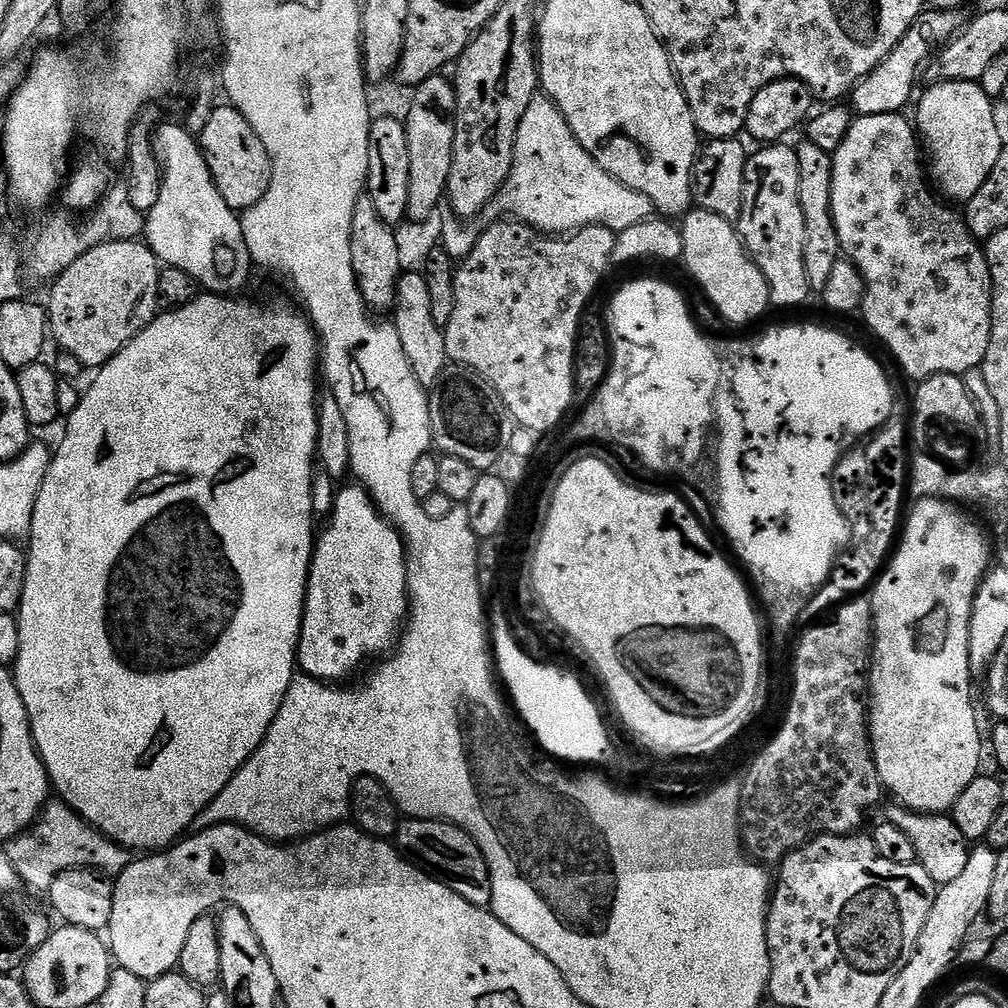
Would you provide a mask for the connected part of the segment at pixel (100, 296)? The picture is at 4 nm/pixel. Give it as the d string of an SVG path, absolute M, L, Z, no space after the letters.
M139 239L110 240L94 246L74 266L57 276L46 303L51 335L67 355L78 358L85 369L99 370L158 315L161 263L147 243Z

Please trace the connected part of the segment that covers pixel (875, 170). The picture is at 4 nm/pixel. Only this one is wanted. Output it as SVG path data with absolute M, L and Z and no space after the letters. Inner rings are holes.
M874 114L853 119L848 127L846 138L832 153L832 217L838 230L838 242L841 253L864 276L866 285L866 304L872 307L872 332L892 351L892 356L900 364L908 367L913 381L925 380L927 376L935 376L937 372L955 372L963 374L979 369L984 363L984 355L990 346L992 337L992 275L988 272L988 259L984 257L981 241L973 236L968 224L959 211L955 212L943 199L936 200L937 193L930 187L926 168L920 165L922 160L922 144L918 132L904 114Z

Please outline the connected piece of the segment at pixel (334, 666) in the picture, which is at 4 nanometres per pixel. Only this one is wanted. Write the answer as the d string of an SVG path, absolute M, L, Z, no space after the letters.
M355 487L344 488L337 494L336 505L332 508L332 517L328 520L328 529L321 536L319 533L312 553L312 567L308 569L308 595L304 598L304 620L300 623L298 668L301 673L312 677L316 682L338 682L334 680L344 680L347 676L354 675L367 660L372 660L375 656L380 656L379 658L387 657L397 647L402 635L402 629L408 619L408 609L410 607L408 598L408 566L410 561L406 555L406 545L395 527L385 517L380 515L380 509L372 503L372 498L367 491L363 487Z

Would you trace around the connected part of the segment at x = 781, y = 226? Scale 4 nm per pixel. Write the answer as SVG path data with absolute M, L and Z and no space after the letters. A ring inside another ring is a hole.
M777 142L757 147L746 162L744 212L738 231L748 255L752 257L768 283L771 303L780 308L796 308L810 297L806 278L806 222L798 198L798 158L795 147Z

